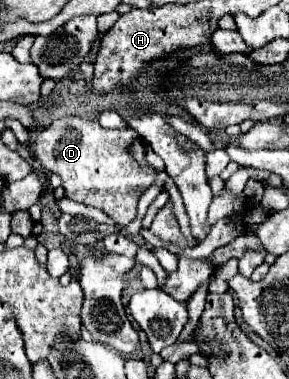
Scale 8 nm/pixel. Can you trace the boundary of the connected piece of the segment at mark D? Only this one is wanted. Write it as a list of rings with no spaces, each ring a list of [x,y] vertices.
[[[68,115],[62,119],[52,121],[48,127],[38,131],[36,141],[32,143],[32,155],[42,163],[42,167],[50,173],[60,175],[62,187],[66,191],[66,197],[90,207],[96,207],[104,211],[114,223],[128,225],[138,217],[138,199],[140,195],[156,181],[158,173],[152,165],[146,161],[146,143],[134,129],[104,129],[98,125],[98,121],[88,117],[76,117]]]

